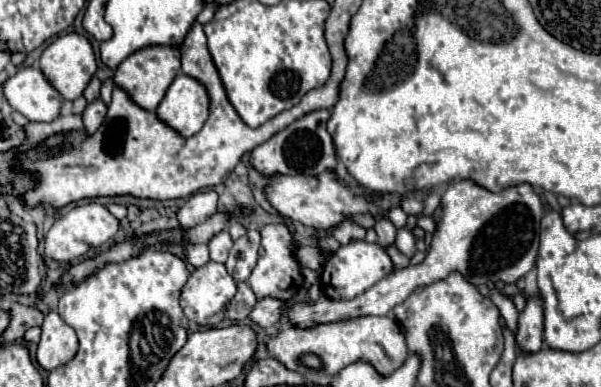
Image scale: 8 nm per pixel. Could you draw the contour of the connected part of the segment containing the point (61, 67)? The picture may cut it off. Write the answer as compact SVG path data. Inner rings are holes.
M67 33L67 35L55 39L53 43L49 43L45 47L45 51L41 53L39 65L41 65L41 71L47 77L47 81L67 101L73 101L73 99L77 99L77 97L83 95L83 89L87 87L87 83L91 81L91 77L95 75L95 69L97 69L97 61L95 61L95 55L93 55L93 47L79 33Z

